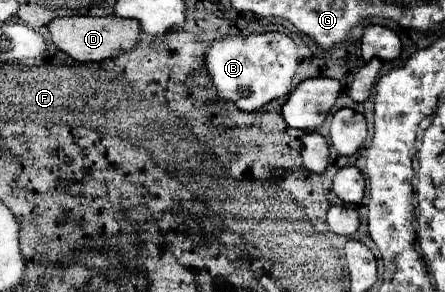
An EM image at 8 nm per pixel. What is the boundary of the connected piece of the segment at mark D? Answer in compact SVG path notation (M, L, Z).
M56 17L48 23L52 43L76 61L104 61L116 57L120 51L130 51L140 41L140 23L124 17Z

